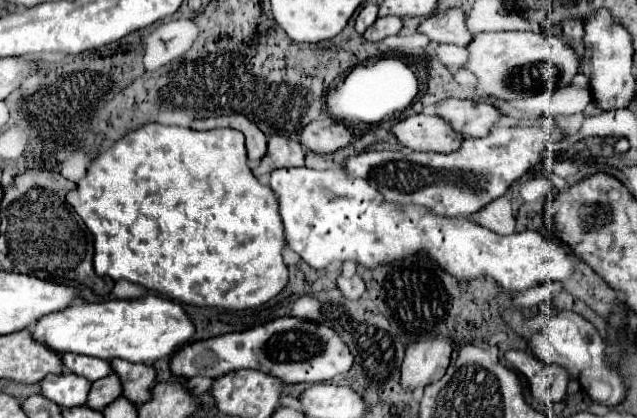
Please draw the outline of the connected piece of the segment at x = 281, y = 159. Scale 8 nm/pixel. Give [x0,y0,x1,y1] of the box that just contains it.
[254,135,304,177]

